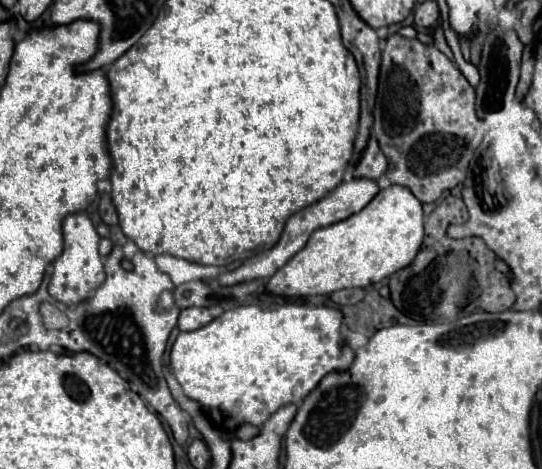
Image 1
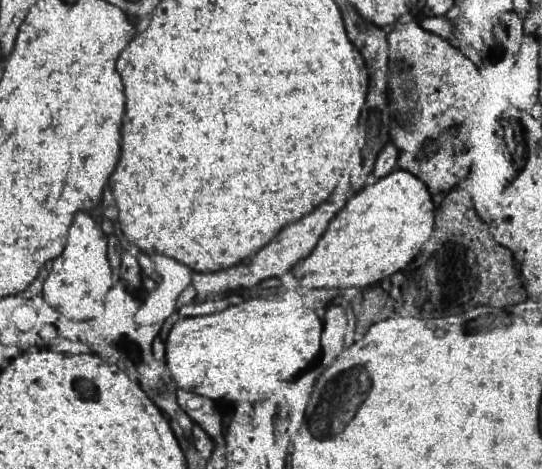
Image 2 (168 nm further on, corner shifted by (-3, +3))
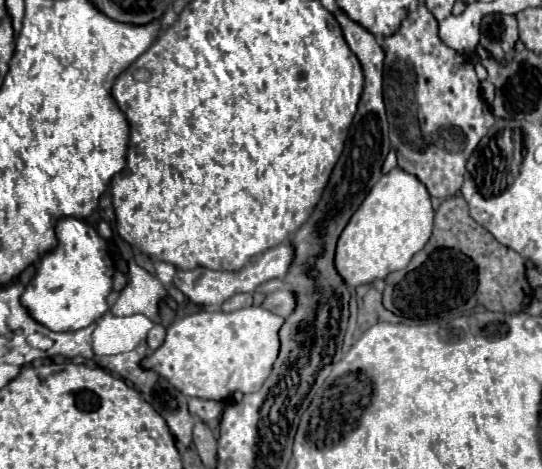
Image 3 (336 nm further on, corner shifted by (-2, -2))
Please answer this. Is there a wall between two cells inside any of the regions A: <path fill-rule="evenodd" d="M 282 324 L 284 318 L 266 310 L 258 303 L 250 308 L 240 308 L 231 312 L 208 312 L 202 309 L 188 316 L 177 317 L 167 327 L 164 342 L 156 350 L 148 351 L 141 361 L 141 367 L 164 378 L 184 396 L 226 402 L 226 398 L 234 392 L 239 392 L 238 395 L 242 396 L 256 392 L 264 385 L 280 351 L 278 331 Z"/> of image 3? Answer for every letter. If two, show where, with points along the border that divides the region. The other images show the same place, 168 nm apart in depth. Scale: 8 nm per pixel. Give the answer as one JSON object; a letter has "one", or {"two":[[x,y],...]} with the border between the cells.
{"A":"one"}

